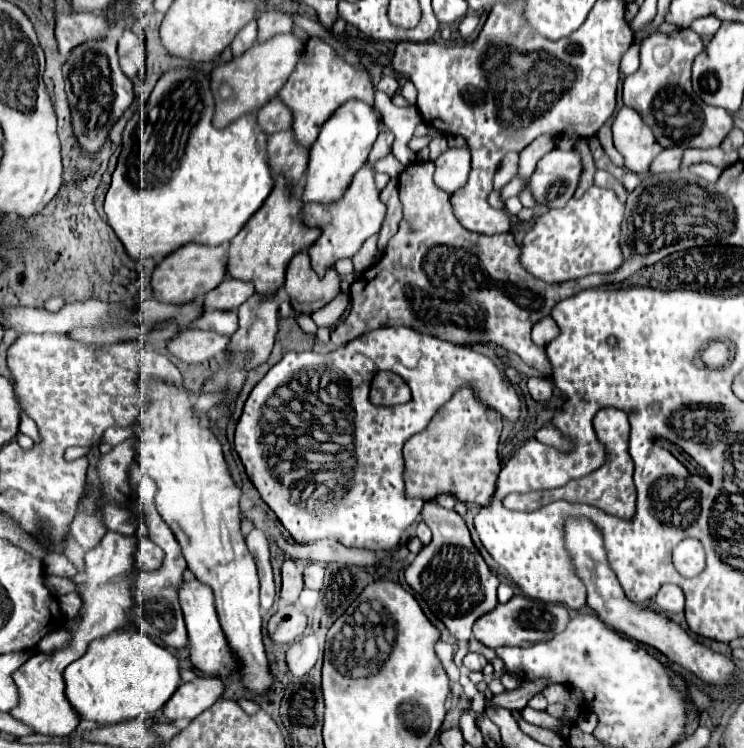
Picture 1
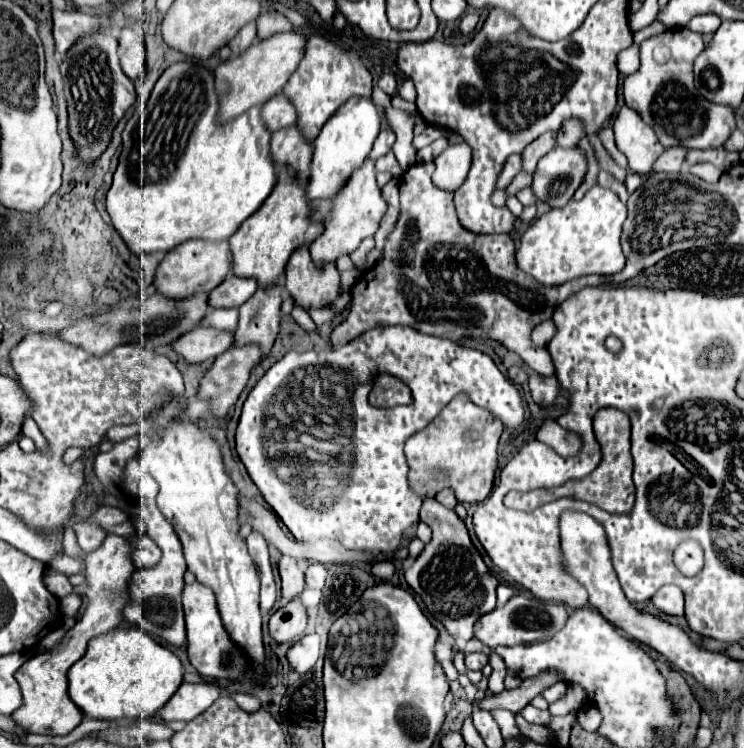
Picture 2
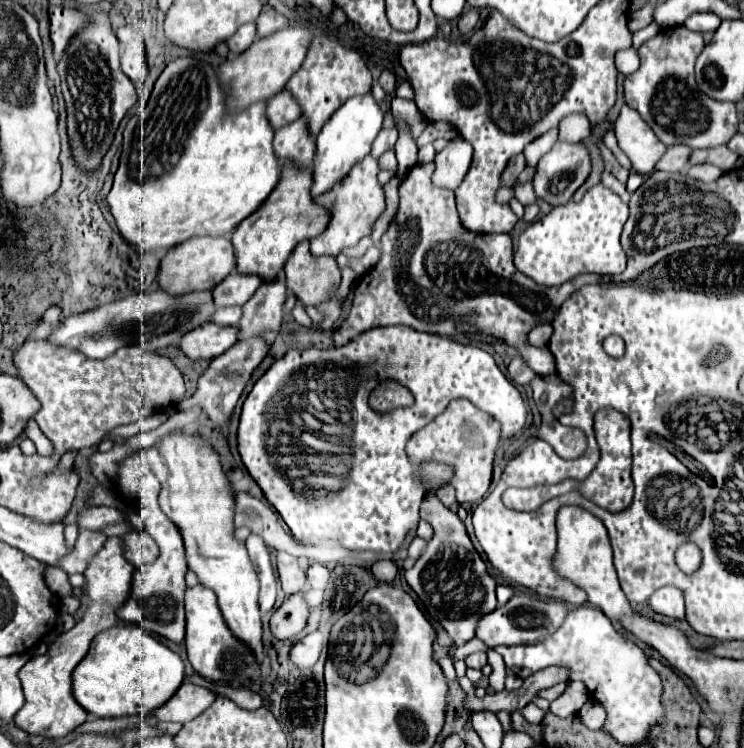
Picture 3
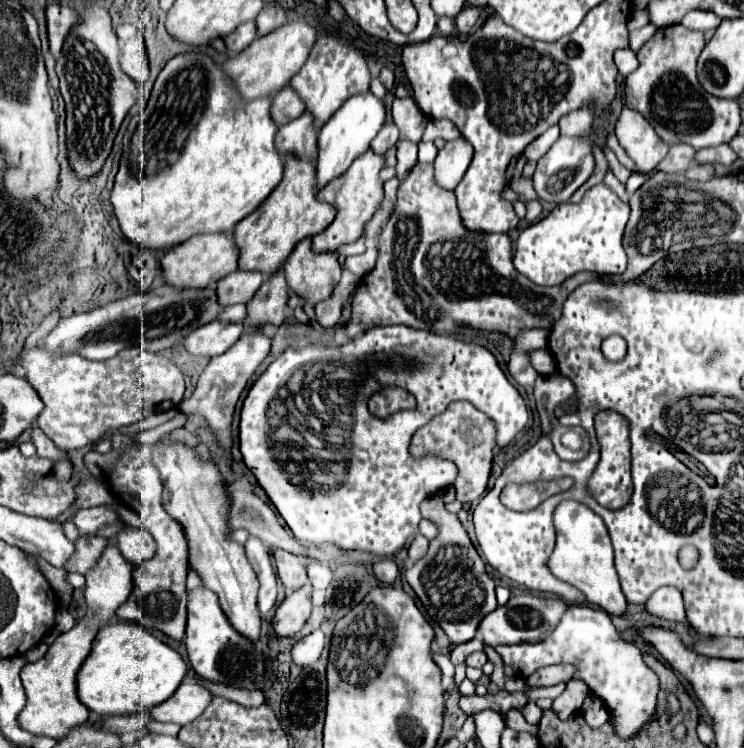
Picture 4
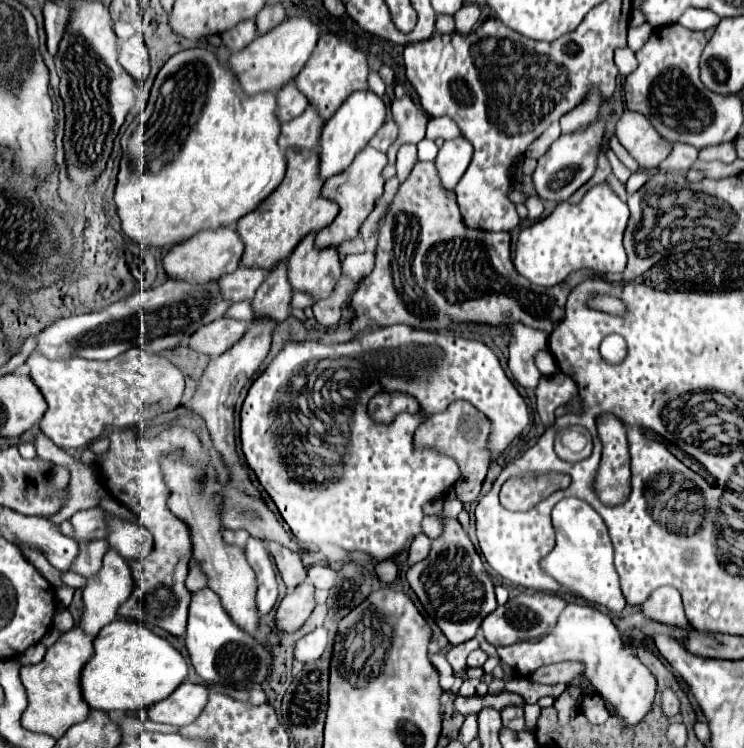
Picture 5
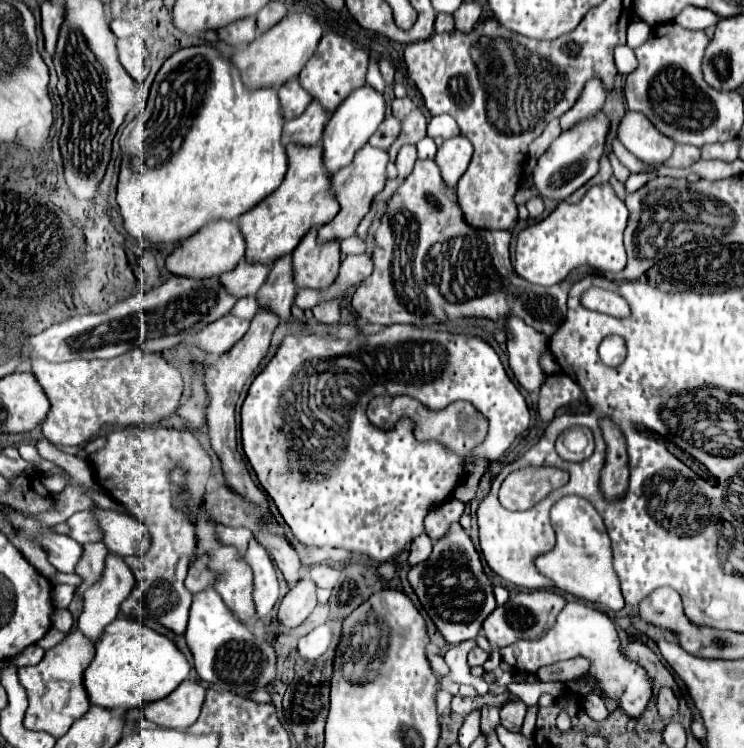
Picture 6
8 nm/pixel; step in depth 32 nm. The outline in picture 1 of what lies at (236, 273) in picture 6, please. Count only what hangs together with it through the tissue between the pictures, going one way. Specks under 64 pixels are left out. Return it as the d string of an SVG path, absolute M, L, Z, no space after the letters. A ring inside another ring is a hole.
M224 278L220 286L208 292L202 300L204 310L236 310L244 300L254 294L252 284L234 278Z

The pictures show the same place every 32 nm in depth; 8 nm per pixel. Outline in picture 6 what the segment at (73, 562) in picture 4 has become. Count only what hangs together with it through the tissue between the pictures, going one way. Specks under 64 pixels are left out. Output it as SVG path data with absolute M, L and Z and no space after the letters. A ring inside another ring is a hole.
M102 542L82 544L82 556L80 556L80 564L76 564L76 574L84 578L84 590L90 584L94 584L94 580L100 578L106 554L108 554L108 548Z

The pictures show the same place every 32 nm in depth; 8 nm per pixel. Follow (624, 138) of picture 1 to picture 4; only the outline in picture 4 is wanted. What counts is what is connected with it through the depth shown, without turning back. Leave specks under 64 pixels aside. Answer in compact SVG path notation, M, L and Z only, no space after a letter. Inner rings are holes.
M624 106L616 122L616 136L620 146L632 156L636 172L650 174L656 164L668 154L668 144L664 144L654 128L632 108Z

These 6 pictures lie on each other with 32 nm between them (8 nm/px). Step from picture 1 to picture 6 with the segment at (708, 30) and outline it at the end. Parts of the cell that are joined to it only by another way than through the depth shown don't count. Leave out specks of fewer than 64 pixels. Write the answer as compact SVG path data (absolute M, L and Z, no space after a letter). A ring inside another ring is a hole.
M684 8L684 12L680 12L680 16L676 16L676 24L682 24L688 30L706 30L710 26L718 24L718 16L712 10L704 10L704 8Z

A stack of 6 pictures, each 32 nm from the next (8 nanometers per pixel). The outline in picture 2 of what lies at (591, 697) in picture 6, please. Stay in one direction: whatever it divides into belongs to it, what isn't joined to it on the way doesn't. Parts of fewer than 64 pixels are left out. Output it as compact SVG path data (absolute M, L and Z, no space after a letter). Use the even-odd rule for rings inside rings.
M586 704L580 712L578 712L578 722L586 732L594 732L600 726L600 712L596 712L590 704Z

